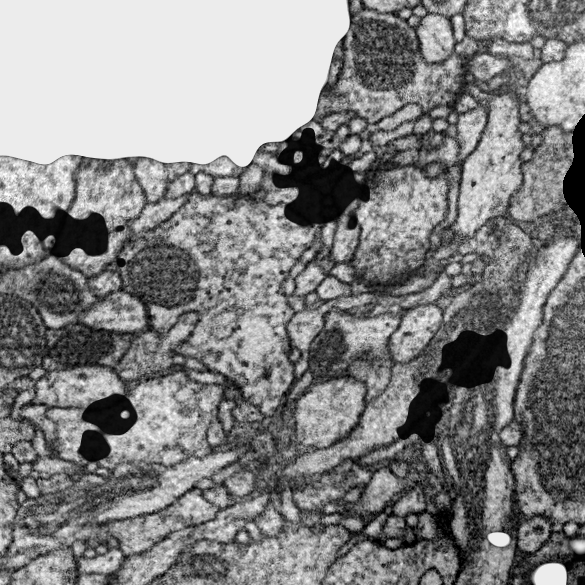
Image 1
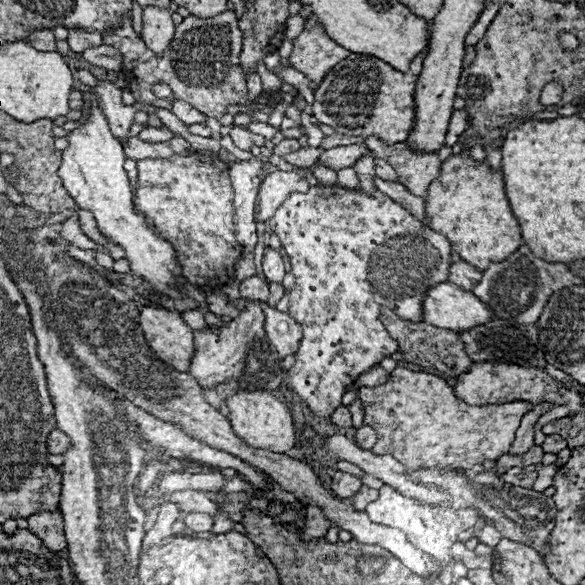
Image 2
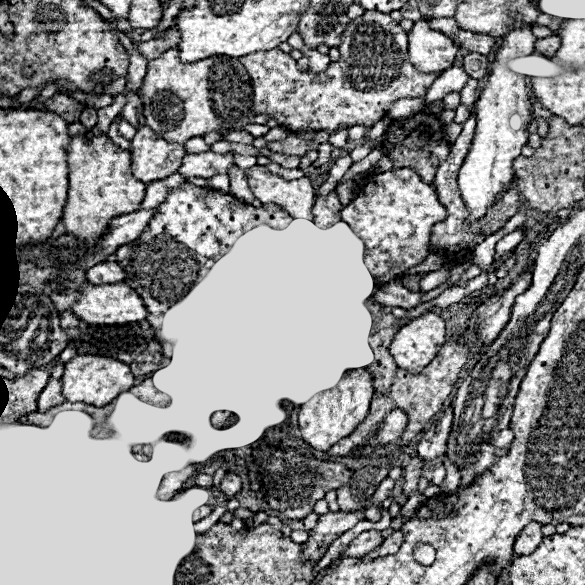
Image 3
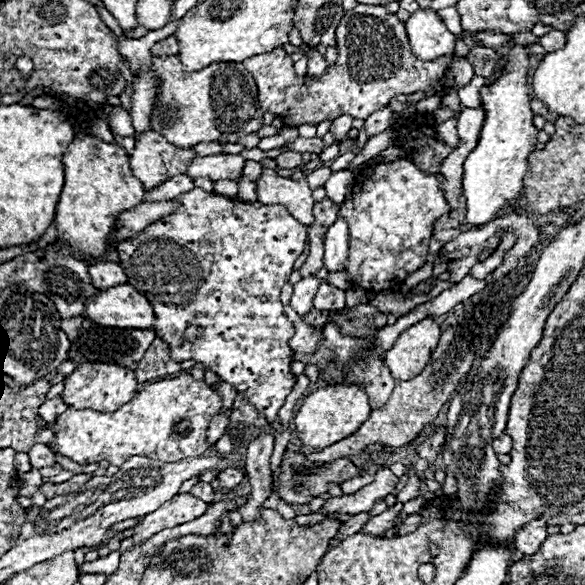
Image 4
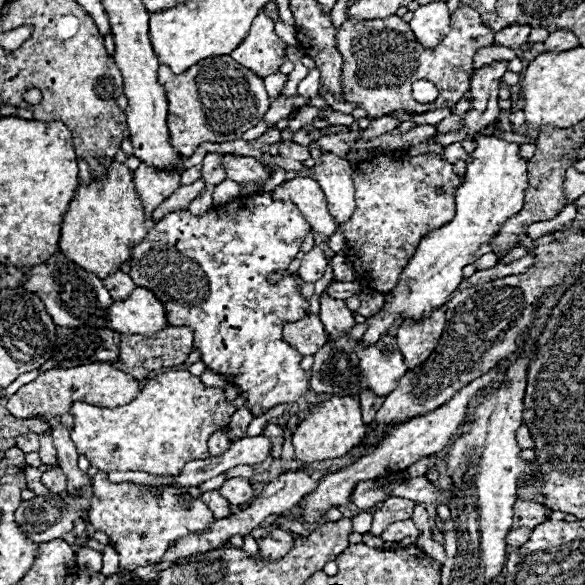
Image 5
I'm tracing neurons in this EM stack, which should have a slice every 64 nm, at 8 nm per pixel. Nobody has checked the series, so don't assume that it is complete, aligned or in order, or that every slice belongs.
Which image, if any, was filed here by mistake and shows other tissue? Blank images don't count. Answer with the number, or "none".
none

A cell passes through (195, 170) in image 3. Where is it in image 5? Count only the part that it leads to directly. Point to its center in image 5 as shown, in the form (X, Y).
(243, 170)

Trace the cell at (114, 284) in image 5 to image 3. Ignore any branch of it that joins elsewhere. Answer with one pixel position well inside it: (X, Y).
(102, 274)

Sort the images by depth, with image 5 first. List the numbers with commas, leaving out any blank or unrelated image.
5, 2, 1, 4, 3

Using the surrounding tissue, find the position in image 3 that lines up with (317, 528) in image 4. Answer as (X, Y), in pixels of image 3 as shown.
(314, 544)

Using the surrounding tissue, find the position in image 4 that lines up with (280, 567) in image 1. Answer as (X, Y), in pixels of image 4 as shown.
(268, 557)

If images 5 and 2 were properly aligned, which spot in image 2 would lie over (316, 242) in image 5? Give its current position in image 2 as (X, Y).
(268, 235)

